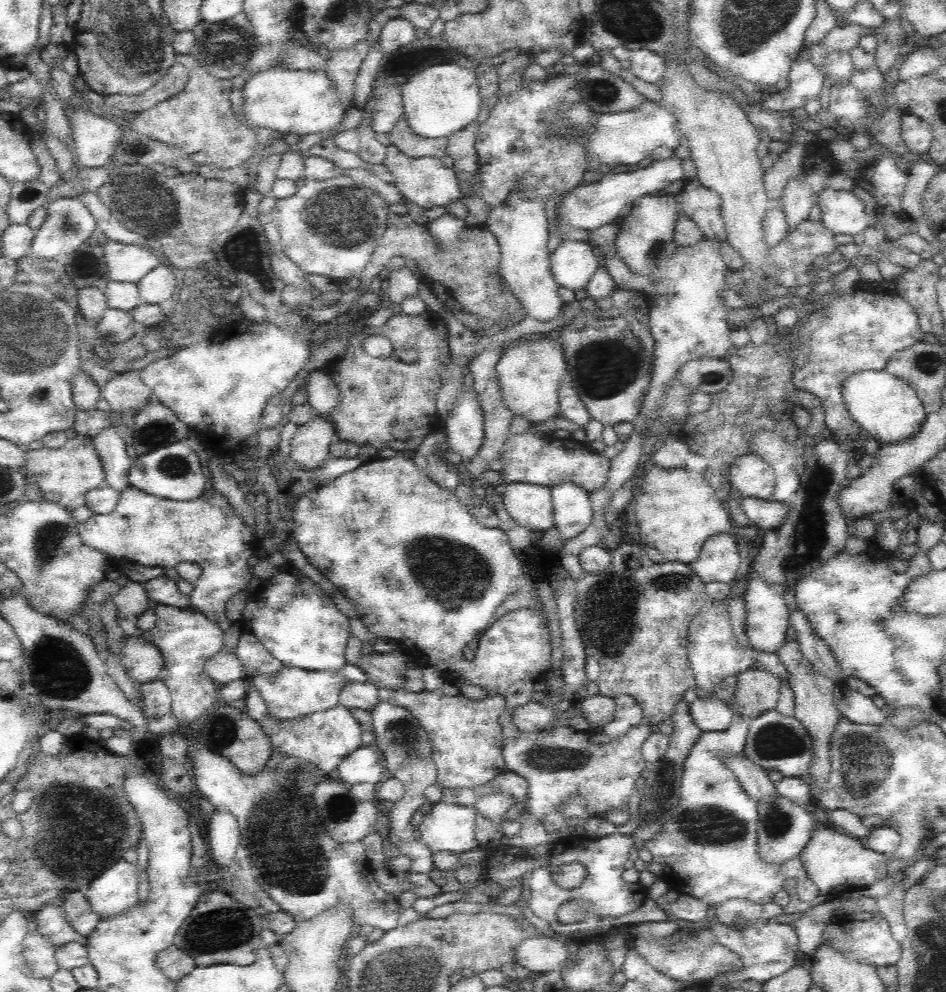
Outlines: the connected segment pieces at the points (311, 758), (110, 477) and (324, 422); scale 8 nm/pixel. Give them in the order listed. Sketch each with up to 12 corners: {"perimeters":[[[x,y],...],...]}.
{"perimeters":[[[340,704],[259,724],[272,749],[323,775],[361,748],[360,724]],[[115,427],[93,438],[106,483],[129,485],[132,460]],[[313,415],[296,428],[289,457],[304,470],[328,457],[333,424]]]}

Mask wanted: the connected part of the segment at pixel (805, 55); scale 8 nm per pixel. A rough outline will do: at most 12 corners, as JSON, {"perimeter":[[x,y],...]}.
{"perimeter":[[804,47],[789,70],[788,86],[759,105],[785,114],[819,98],[824,73]]}

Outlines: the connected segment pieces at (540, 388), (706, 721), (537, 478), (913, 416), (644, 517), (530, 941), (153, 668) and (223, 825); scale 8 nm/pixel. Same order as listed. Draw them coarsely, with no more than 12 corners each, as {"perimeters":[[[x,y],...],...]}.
{"perimeters":[[[558,340],[506,347],[502,401],[533,424],[558,417],[567,376]],[[713,694],[688,706],[702,733],[726,731],[735,716]],[[554,432],[511,433],[504,485],[590,493],[606,484],[611,452]],[[885,370],[842,387],[861,432],[880,444],[918,434],[927,417],[914,388]],[[654,464],[631,499],[641,543],[690,564],[738,534],[702,473]],[[538,934],[516,948],[530,975],[560,970],[568,946]],[[140,633],[118,656],[136,685],[158,679],[160,649]],[[225,808],[210,816],[208,846],[220,868],[231,864],[240,829]]]}

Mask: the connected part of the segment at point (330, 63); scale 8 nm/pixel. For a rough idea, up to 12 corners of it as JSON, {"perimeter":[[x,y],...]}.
{"perimeter":[[368,40],[346,50],[320,49],[343,108],[352,107],[354,80],[370,52]]}

